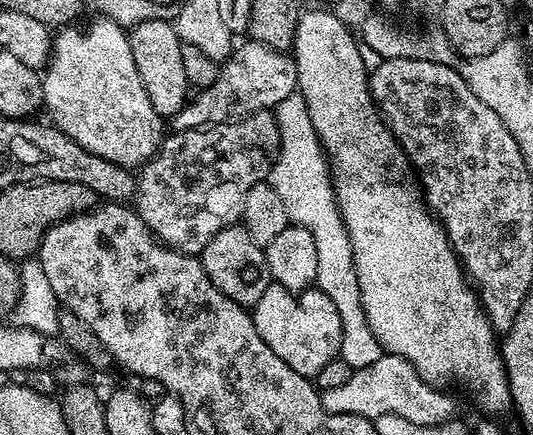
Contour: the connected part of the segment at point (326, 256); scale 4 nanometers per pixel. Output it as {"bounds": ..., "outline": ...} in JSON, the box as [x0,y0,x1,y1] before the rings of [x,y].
{"bounds":[269,92,385,371],"outline":[[[297,92],[285,96],[285,100],[275,106],[273,113],[279,129],[279,154],[272,161],[269,181],[285,206],[288,223],[305,228],[317,244],[315,286],[322,294],[329,296],[337,307],[343,333],[339,357],[351,366],[352,371],[357,371],[373,364],[373,360],[377,360],[385,351],[365,320],[349,236],[339,215],[339,205],[335,203],[335,190],[331,187],[327,153],[323,151],[323,141],[309,118],[309,104],[305,104],[305,96]]]}

